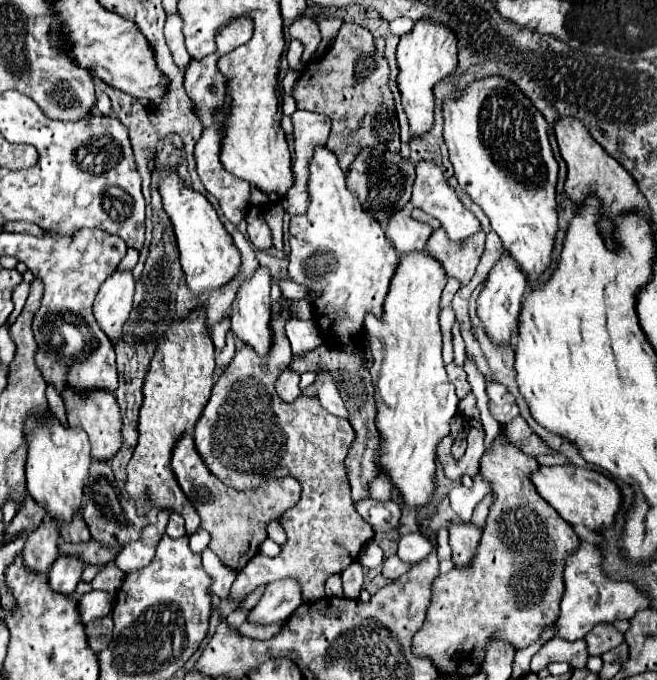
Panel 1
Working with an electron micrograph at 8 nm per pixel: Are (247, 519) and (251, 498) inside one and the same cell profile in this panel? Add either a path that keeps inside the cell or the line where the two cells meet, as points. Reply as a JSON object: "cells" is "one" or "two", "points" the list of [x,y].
{"cells":"one","points":[[247,509]]}

